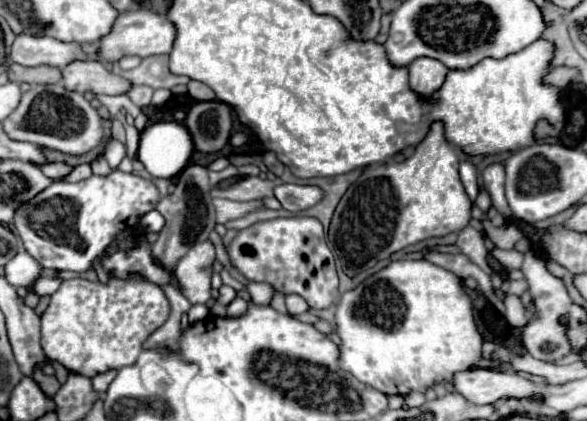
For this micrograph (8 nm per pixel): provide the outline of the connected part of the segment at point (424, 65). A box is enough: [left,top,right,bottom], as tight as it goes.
[408,58,448,100]

